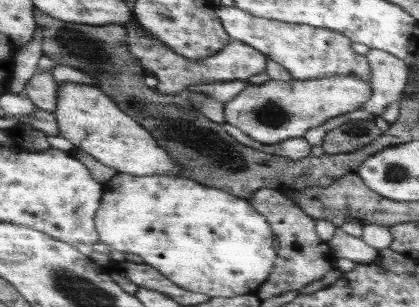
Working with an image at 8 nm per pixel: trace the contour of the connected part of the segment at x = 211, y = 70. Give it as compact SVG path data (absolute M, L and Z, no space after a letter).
M133 16L123 24L127 30L127 43L130 55L142 65L146 71L152 71L158 81L154 90L169 95L183 94L186 87L193 84L213 83L216 81L247 80L254 74L265 72L267 61L266 55L249 46L245 42L231 39L227 46L220 50L216 56L206 58L202 62L192 62L175 54L168 46L164 45L154 35L146 33L139 22Z

